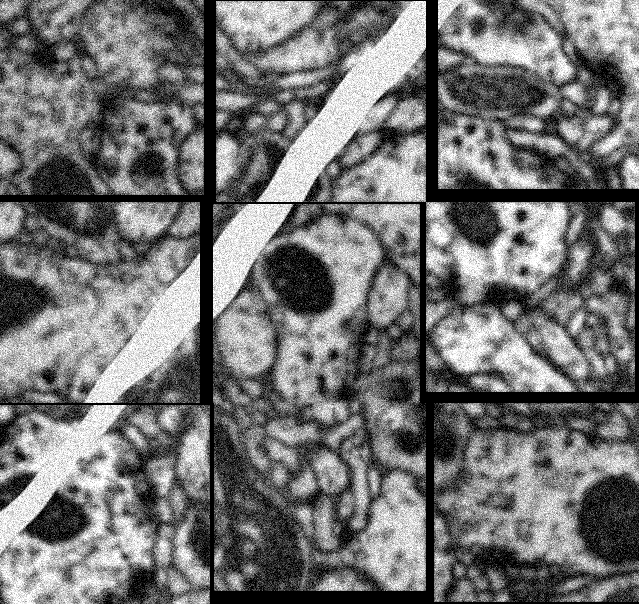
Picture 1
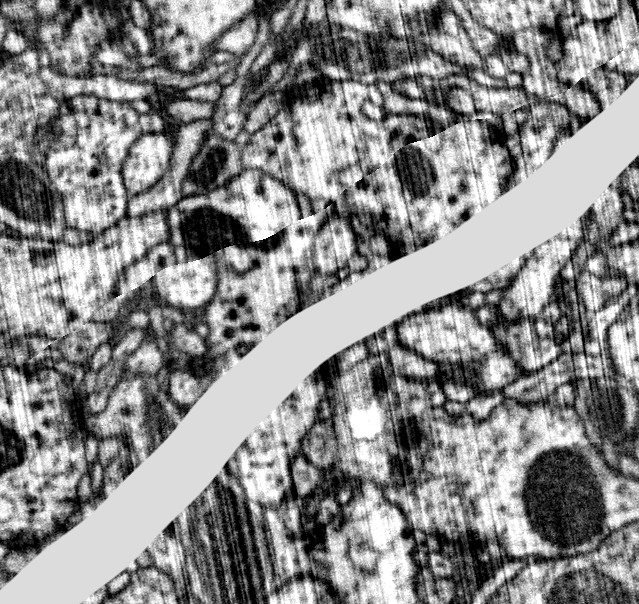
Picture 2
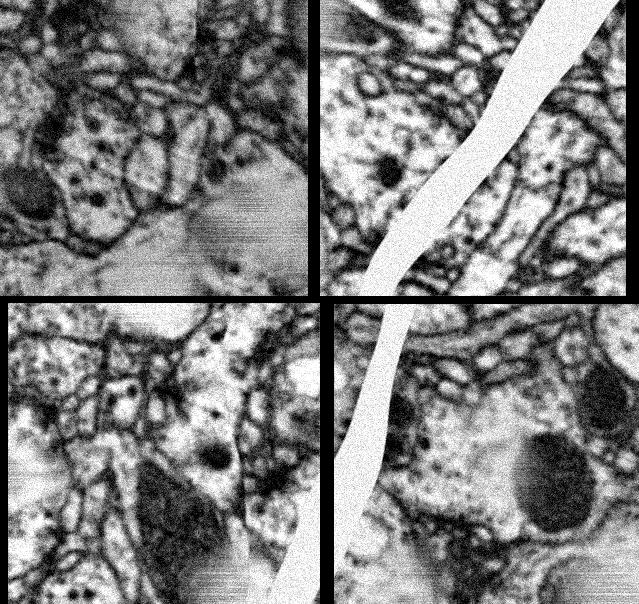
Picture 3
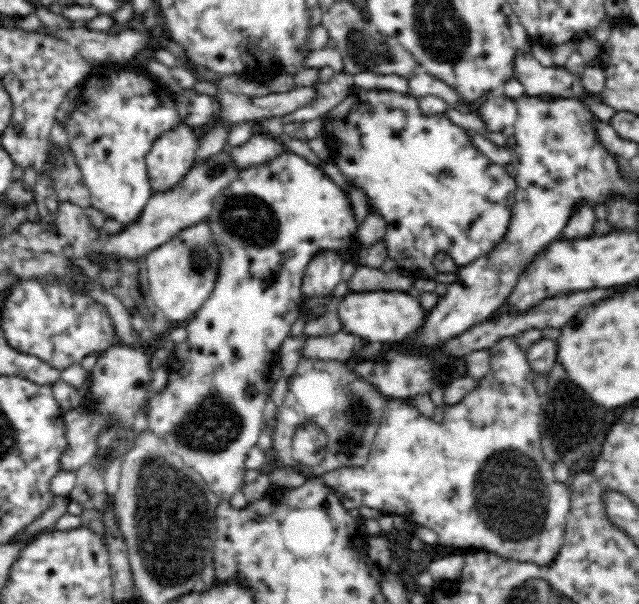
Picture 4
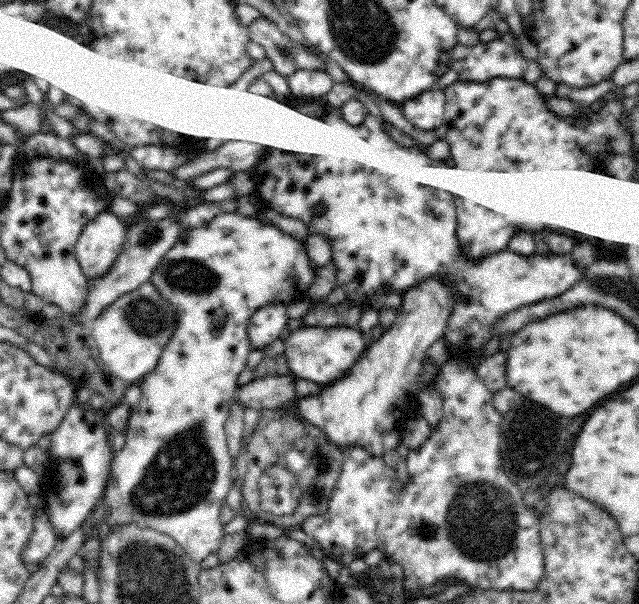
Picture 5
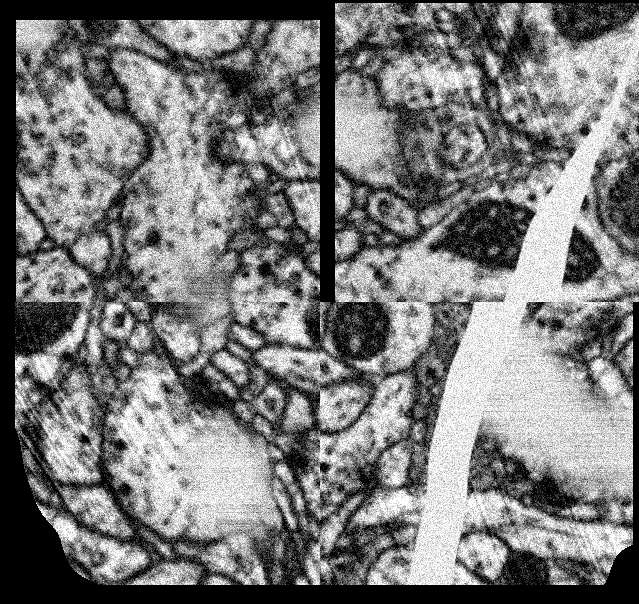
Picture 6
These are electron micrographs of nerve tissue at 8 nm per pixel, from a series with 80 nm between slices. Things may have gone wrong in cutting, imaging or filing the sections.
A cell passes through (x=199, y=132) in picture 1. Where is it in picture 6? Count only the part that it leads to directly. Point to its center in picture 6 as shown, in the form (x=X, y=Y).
(x=333, y=408)

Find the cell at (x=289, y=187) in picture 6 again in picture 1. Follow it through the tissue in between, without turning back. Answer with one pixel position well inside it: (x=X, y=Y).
(x=476, y=340)

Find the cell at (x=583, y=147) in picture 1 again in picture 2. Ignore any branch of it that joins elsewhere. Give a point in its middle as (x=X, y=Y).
(x=512, y=102)

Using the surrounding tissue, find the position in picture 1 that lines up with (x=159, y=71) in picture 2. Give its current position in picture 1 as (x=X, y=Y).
(x=221, y=81)

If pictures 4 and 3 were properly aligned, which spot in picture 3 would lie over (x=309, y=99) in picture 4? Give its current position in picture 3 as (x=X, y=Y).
(x=246, y=64)

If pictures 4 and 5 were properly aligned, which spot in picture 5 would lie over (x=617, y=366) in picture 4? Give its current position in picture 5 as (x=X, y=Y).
(x=573, y=372)

